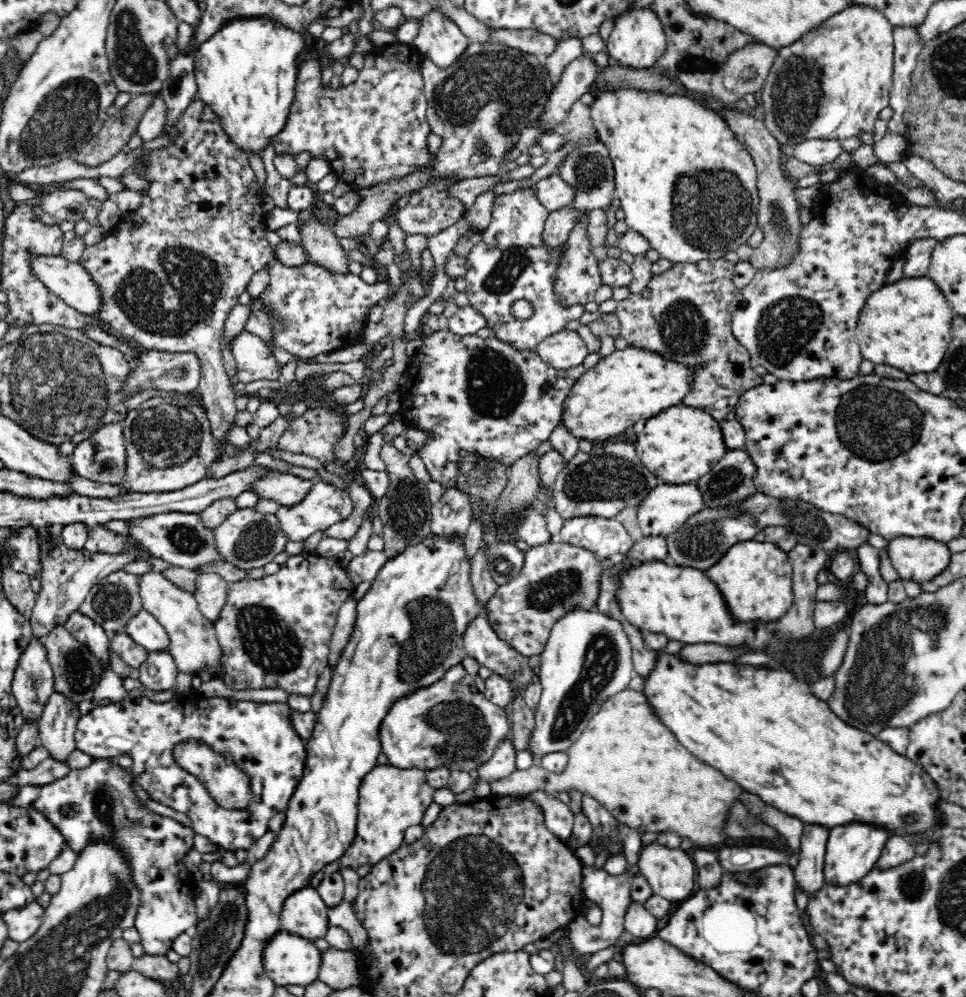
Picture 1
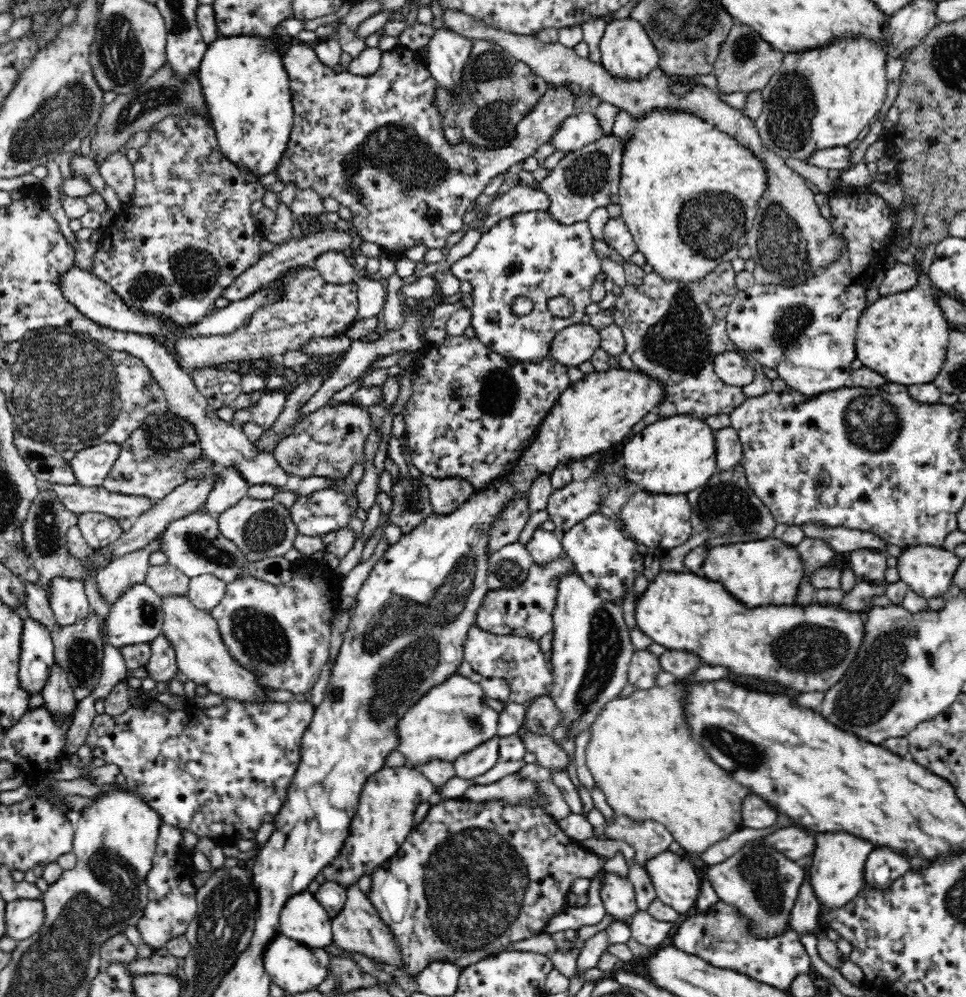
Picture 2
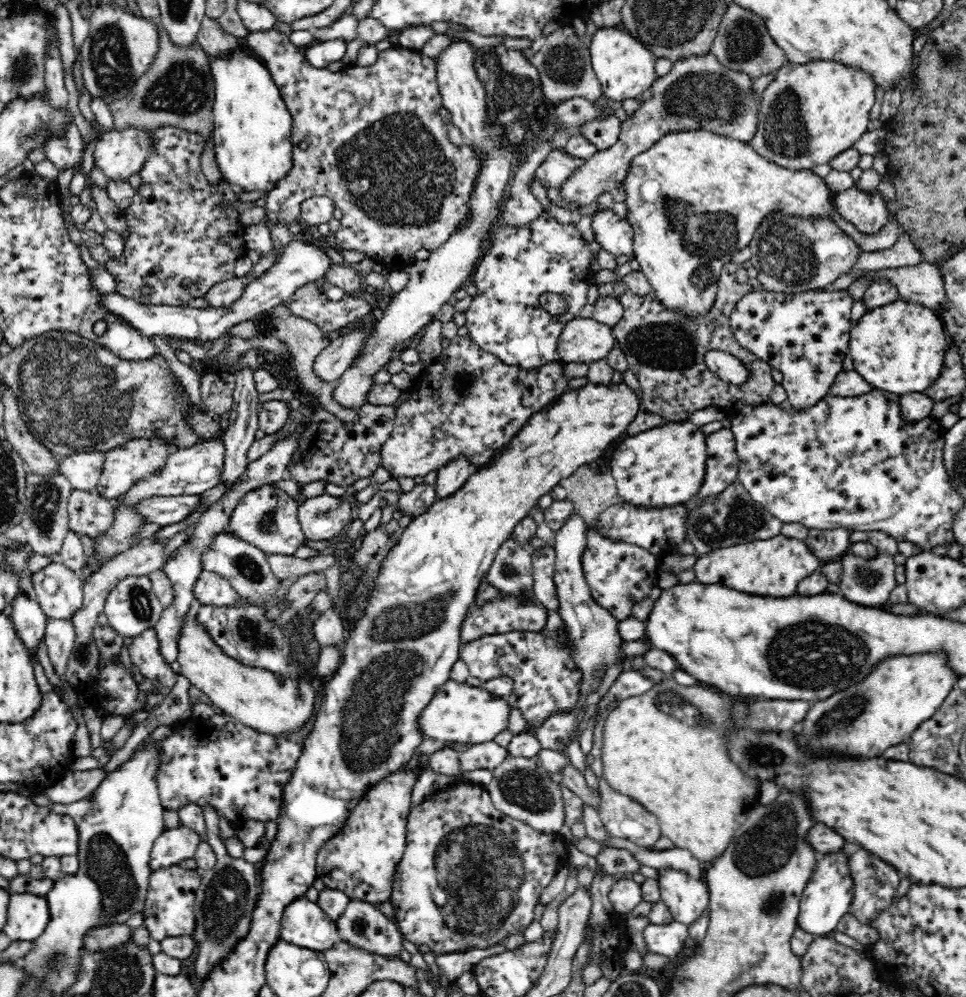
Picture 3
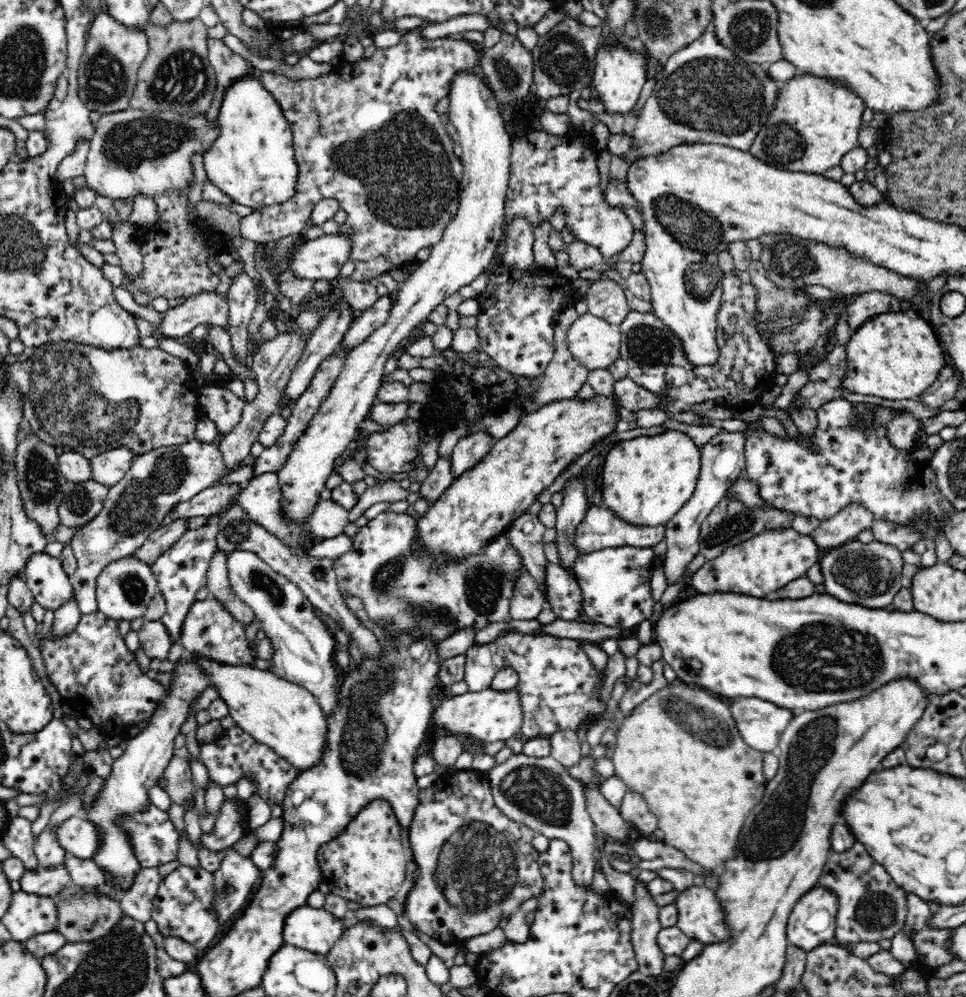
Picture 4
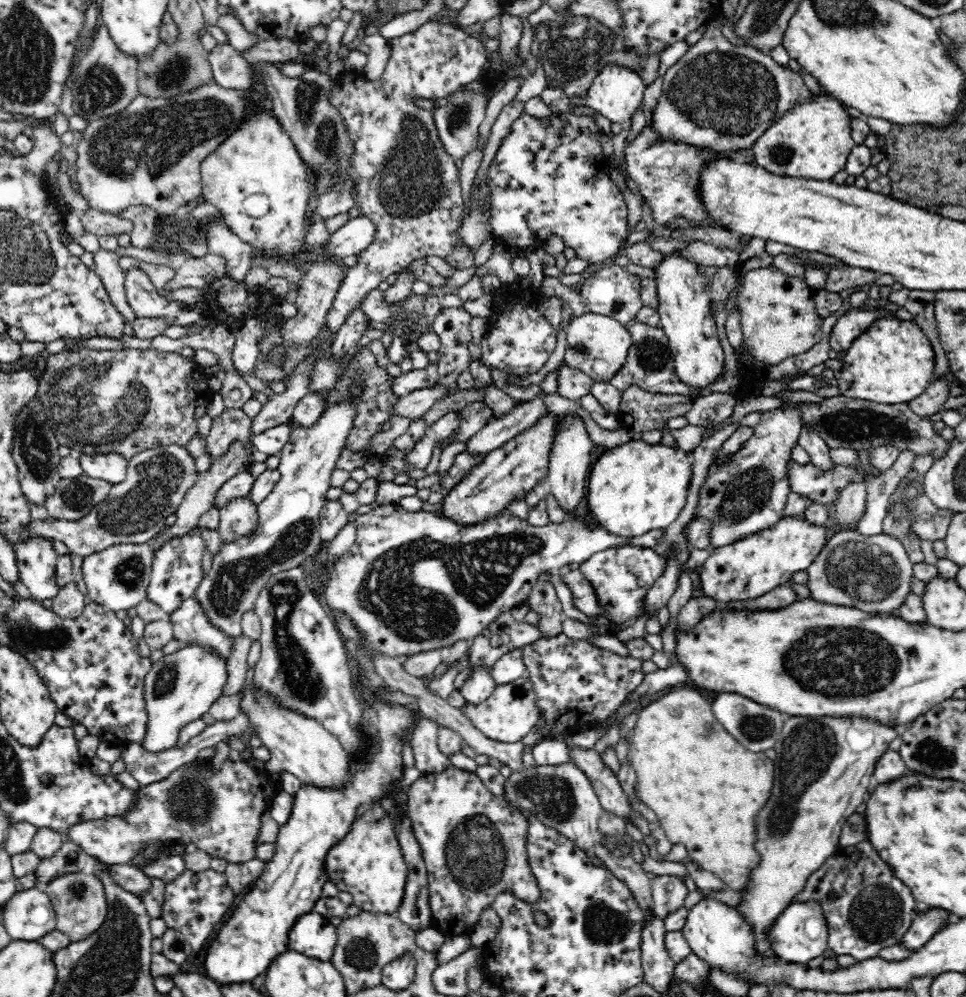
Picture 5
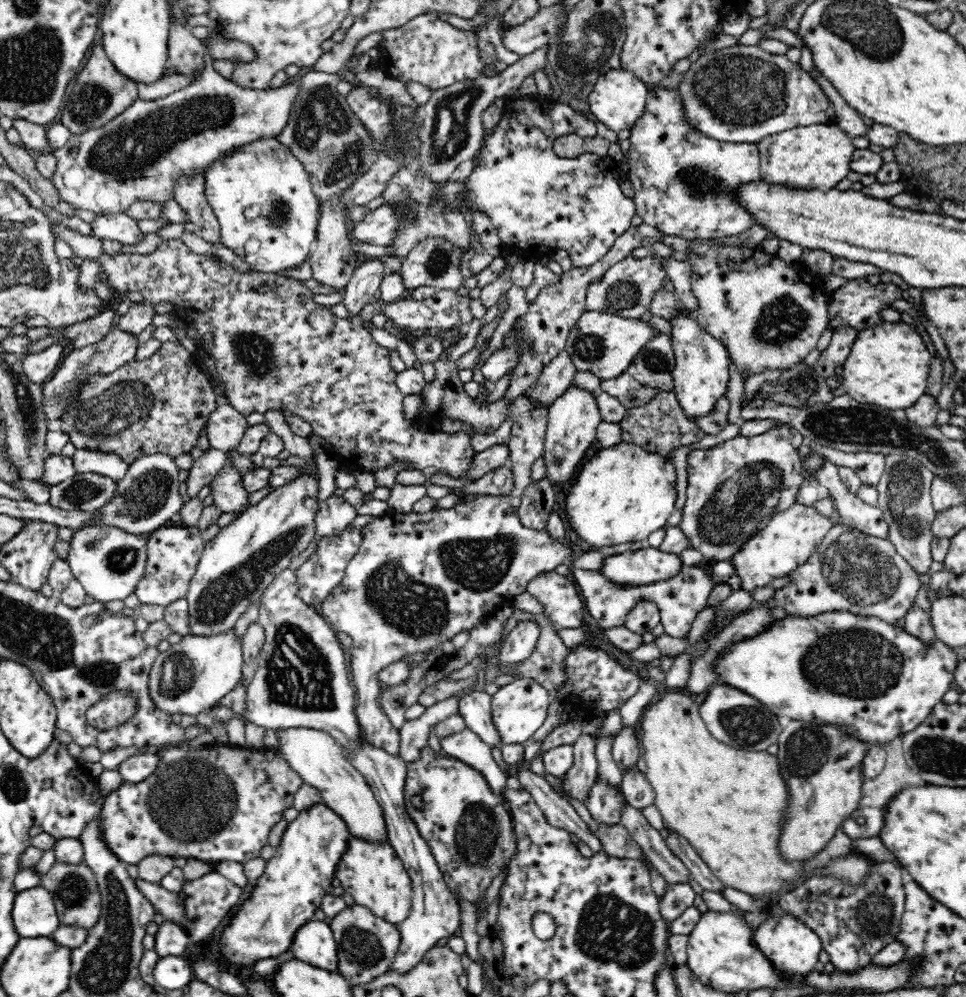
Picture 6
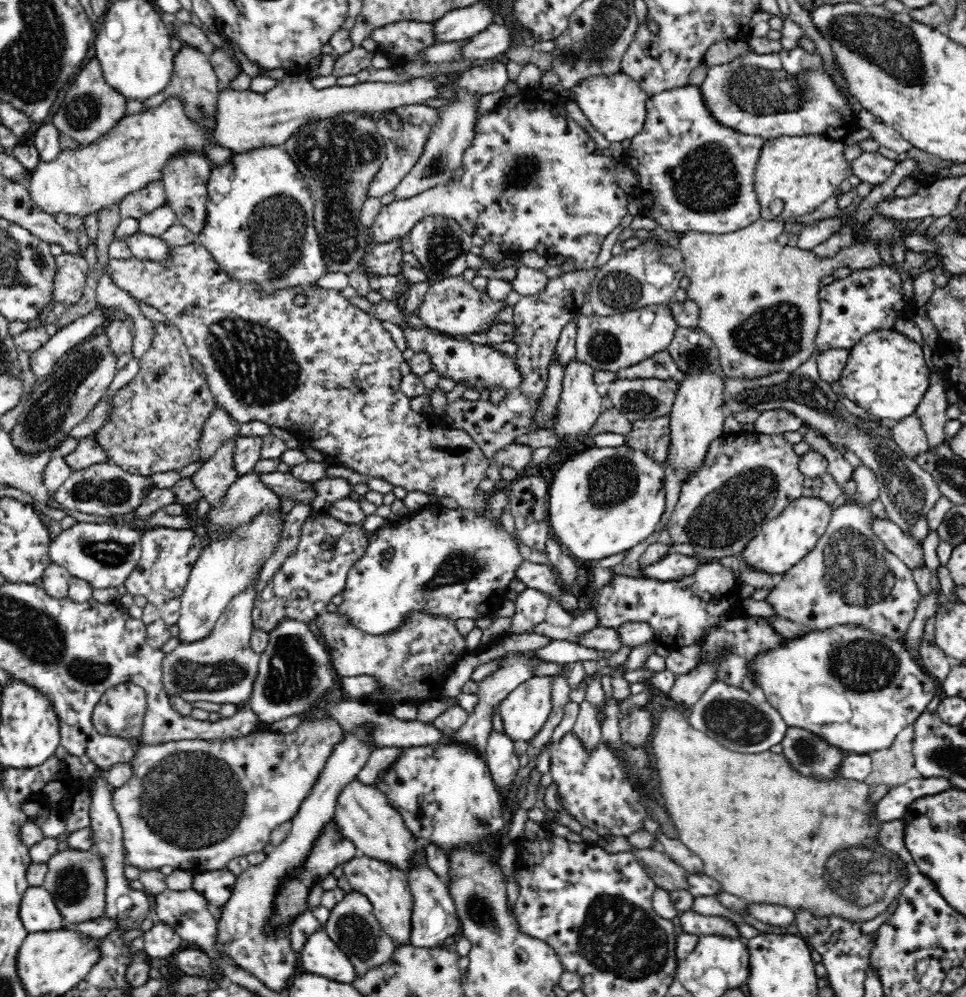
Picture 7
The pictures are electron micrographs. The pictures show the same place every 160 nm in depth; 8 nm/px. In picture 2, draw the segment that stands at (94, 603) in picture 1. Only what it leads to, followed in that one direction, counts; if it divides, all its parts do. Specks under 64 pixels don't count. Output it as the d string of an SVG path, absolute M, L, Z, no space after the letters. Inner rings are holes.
M162 534L154 541L146 544L140 550L133 550L118 556L110 565L103 568L97 574L97 583L102 597L110 604L116 603L116 600L123 594L126 586L132 586L136 582L144 582L144 576L150 562L150 554L161 550Z

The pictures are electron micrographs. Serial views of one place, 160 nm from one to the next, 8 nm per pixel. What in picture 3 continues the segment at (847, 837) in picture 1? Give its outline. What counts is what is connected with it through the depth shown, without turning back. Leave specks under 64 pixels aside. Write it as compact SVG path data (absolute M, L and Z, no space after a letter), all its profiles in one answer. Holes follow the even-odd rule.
M846 851L832 854L821 854L817 860L816 868L801 894L800 908L798 910L797 928L806 931L811 937L826 937L834 932L842 916L848 912L852 904L852 877L850 867L846 865Z

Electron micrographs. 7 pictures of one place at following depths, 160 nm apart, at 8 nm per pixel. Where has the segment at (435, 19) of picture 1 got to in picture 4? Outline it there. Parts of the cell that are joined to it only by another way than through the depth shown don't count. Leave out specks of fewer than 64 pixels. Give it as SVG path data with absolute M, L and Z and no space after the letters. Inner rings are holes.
M462 71L453 78L450 89L450 112L449 119L452 125L458 130L460 146L462 146L461 163L462 172L462 192L459 197L459 207L450 224L446 226L443 237L432 248L432 254L426 262L416 263L411 275L406 276L403 285L400 285L400 292L394 298L390 316L384 326L375 330L364 342L352 346L345 358L342 370L332 385L328 396L316 410L316 414L309 420L306 430L302 430L302 436L296 438L296 442L290 448L290 455L286 458L286 463L277 473L282 494L280 514L281 520L292 526L297 524L301 528L301 540L296 546L288 546L296 554L304 553L310 546L310 517L318 504L322 502L321 493L326 489L328 477L336 472L338 458L345 454L348 445L355 439L358 425L365 420L369 408L374 405L374 397L380 388L380 378L384 376L384 362L388 360L388 354L400 352L399 345L410 336L410 332L427 322L428 314L442 304L450 294L458 292L458 288L470 284L480 273L493 267L496 245L503 240L505 222L505 202L508 190L508 178L510 176L510 134L506 132L506 125L498 110L498 100L491 89L480 80L474 72Z

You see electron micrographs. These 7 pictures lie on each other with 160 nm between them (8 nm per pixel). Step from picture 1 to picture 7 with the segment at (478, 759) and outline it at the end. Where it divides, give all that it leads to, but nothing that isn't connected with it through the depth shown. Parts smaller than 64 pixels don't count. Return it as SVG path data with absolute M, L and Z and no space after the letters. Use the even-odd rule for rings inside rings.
M534 675L517 686L498 708L505 735L512 741L532 741L553 709L553 676Z

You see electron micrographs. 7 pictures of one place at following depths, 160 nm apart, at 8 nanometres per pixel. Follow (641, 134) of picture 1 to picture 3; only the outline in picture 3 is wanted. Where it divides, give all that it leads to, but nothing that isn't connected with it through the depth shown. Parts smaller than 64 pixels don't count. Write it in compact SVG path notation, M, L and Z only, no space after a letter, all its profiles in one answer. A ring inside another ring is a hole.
M706 130L670 133L660 138L651 149L633 158L630 168L626 172L623 185L627 194L625 203L628 206L628 215L626 219L632 225L634 233L634 250L632 254L634 254L635 260L640 263L639 270L644 273L648 282L652 285L656 299L660 301L662 307L668 311L674 311L674 313L678 313L682 317L688 317L690 321L697 321L709 313L717 297L718 281L722 269L728 262L731 262L731 259L740 250L750 244L756 229L766 217L778 213L778 215L798 217L798 219L806 219L806 221L808 219L833 220L832 213L837 211L835 204L833 204L836 192L826 183L824 177L817 175L813 170L790 170L783 166L778 166L775 162L770 162L770 159L760 156L749 144Z

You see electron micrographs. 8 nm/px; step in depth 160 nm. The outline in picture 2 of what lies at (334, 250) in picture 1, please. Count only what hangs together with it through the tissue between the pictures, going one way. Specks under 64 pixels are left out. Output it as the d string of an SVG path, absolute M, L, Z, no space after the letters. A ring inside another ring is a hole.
M326 252L316 260L314 268L333 285L345 285L356 280L351 254L347 252Z

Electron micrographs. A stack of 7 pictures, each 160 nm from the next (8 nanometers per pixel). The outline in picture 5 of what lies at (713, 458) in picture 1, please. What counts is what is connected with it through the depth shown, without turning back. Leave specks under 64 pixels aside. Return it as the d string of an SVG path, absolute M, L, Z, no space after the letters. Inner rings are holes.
M642 439L630 440L620 446L606 448L591 466L585 495L587 510L592 514L592 523L602 526L607 534L629 539L649 533L652 530L667 529L685 506L689 481L693 476L690 452L680 447L671 448L658 443L652 445Z

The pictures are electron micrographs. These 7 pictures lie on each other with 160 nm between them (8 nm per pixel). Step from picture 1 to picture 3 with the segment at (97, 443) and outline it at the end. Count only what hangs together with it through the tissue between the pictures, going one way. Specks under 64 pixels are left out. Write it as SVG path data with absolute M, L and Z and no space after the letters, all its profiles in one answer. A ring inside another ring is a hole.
M88 451L64 457L59 472L68 479L72 489L94 491L103 470L105 454Z

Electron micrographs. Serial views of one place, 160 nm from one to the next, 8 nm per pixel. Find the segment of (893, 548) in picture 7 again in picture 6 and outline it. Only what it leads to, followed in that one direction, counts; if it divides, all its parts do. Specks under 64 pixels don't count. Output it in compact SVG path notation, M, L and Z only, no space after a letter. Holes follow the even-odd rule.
M826 459L820 472L816 472L818 483L830 491L830 498L837 508L837 520L857 529L869 537L890 539L890 526L885 522L880 506L868 505L843 485L837 466Z

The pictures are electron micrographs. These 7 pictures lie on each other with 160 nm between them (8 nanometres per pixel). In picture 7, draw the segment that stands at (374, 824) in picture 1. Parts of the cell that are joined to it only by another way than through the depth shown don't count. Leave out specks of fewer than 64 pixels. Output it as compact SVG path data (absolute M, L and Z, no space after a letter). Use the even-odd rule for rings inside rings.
M357 854L343 864L343 873L353 890L364 894L373 905L373 911L384 932L399 946L412 946L411 918L413 896L407 874L386 862Z

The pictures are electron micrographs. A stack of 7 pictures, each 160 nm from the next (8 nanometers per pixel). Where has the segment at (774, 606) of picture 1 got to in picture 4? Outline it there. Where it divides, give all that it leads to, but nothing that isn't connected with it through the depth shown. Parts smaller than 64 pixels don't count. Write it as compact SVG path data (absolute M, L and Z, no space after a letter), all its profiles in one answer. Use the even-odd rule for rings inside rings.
M792 528L768 530L746 540L744 543L726 548L720 556L716 556L712 560L706 560L704 565L692 574L690 591L704 595L730 593L763 598L776 590L782 589L789 582L804 577L806 570L819 562L820 555L819 546L814 543L811 535L800 534Z

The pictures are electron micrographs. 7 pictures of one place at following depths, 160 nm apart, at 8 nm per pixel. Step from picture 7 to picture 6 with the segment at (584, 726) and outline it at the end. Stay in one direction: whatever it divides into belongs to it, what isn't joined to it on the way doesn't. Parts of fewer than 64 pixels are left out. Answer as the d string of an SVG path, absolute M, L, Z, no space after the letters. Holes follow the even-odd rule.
M582 734L573 746L573 765L563 778L563 786L570 796L578 800L588 798L590 784L598 774L599 762L596 758L596 738Z

